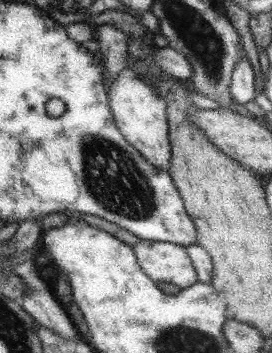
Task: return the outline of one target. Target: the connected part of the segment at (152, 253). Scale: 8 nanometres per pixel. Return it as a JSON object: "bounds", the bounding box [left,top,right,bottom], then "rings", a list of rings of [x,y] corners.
{"bounds":[132,240,198,290],"rings":[[[141,240],[132,248],[143,273],[156,283],[165,281],[172,290],[180,290],[198,282],[191,258],[183,246]]]}

